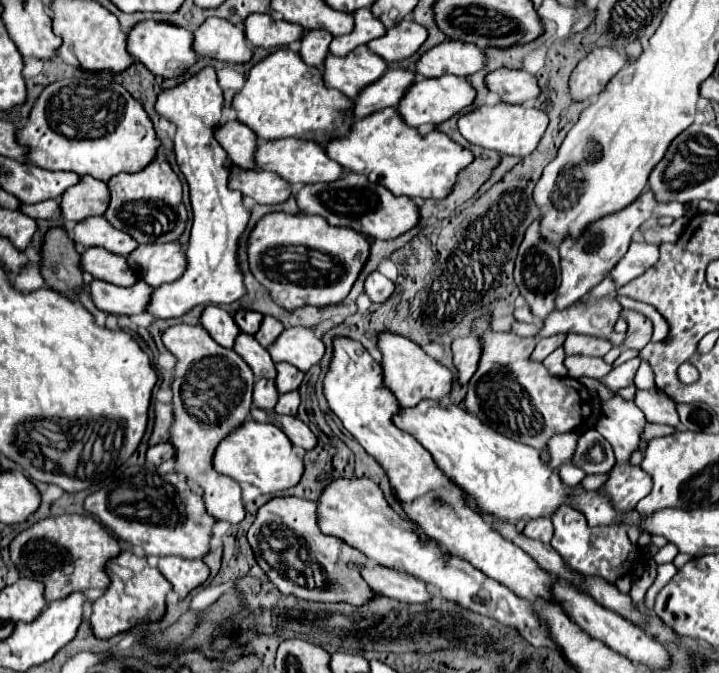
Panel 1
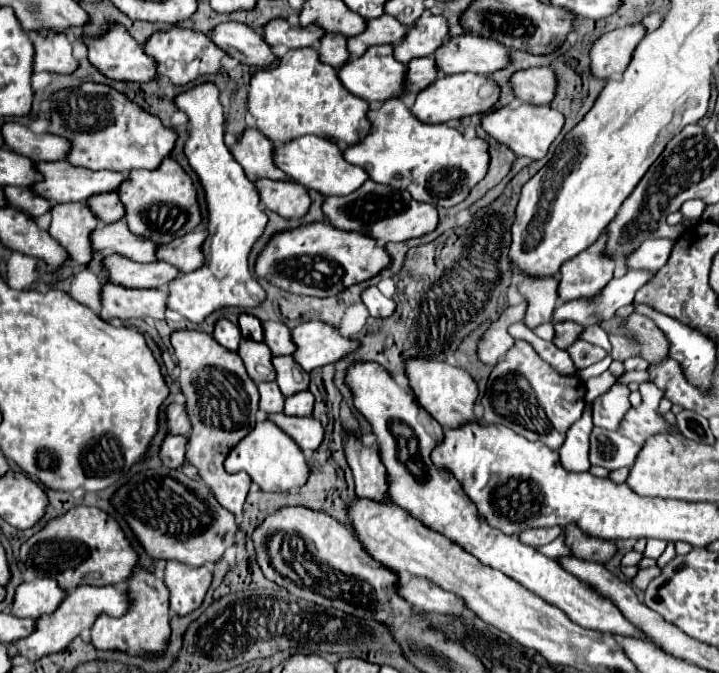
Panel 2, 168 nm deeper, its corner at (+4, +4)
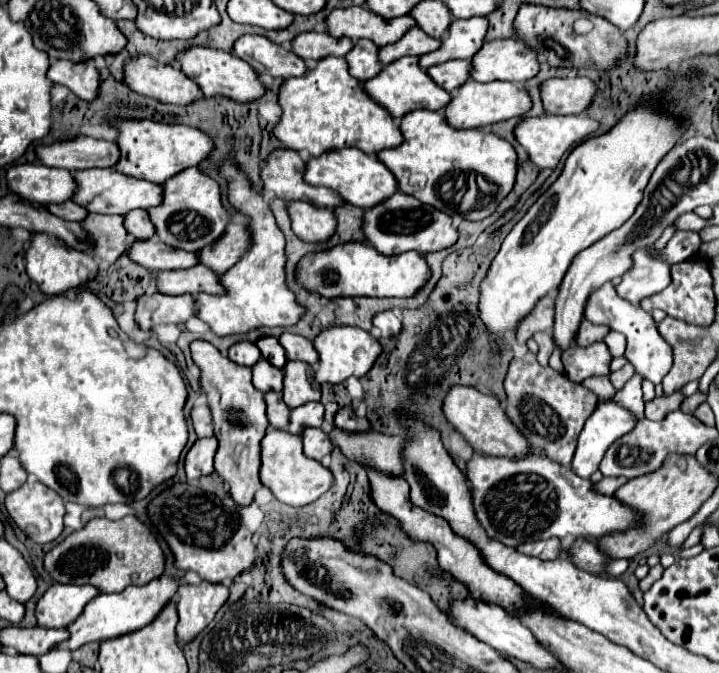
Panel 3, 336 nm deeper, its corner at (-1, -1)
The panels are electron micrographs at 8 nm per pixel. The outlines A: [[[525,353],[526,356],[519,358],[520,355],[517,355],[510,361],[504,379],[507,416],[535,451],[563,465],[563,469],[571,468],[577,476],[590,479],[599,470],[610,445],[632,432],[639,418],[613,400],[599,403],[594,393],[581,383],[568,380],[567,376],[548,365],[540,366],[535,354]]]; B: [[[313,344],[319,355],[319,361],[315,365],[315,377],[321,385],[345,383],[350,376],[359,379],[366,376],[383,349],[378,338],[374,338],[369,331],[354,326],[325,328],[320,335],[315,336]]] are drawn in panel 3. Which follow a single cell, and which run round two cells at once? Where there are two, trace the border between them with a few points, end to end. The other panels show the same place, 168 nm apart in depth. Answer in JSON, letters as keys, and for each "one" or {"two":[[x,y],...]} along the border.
{"A":{"two":[[599,403],[585,420],[578,434],[570,467]]},"B":"one"}

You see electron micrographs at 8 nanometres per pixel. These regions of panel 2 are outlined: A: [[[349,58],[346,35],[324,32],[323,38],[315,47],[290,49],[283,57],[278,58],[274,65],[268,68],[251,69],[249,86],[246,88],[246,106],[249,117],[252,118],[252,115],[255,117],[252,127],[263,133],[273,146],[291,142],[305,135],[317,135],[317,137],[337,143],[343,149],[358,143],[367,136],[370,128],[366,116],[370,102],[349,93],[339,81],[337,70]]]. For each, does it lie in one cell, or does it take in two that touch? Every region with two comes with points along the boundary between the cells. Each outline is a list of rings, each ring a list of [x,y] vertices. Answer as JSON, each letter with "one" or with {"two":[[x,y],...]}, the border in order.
{"A":{"two":[[315,47],[318,58],[336,70]]}}

